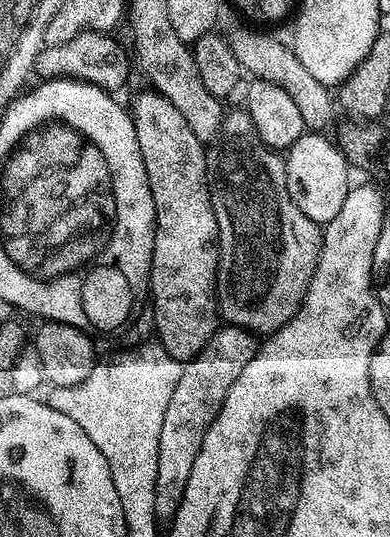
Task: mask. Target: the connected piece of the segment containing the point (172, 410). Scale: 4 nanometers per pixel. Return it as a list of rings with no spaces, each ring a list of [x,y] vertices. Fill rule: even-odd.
[[[221,326],[195,359],[184,361],[179,382],[175,382],[175,394],[171,394],[171,402],[167,402],[167,410],[163,414],[163,430],[159,430],[158,521],[172,521],[177,512],[179,502],[183,498],[183,490],[187,490],[187,478],[191,478],[191,466],[195,466],[195,457],[199,455],[199,450],[203,450],[203,438],[207,435],[207,430],[211,430],[211,422],[215,422],[223,406],[223,398],[227,398],[231,386],[235,386],[239,379],[239,374],[243,374],[243,366],[247,366],[247,362],[251,362],[251,358],[257,353],[259,344],[253,340],[256,339],[244,328]]]

